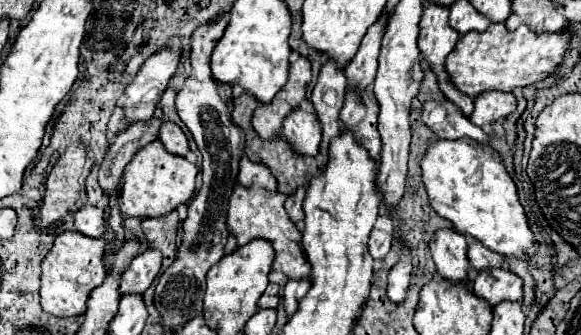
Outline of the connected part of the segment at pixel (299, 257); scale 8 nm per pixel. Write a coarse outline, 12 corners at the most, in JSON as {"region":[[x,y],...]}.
{"region":[[247,155],[227,209],[239,247],[275,249],[273,269],[307,279],[311,265],[277,181]]}

